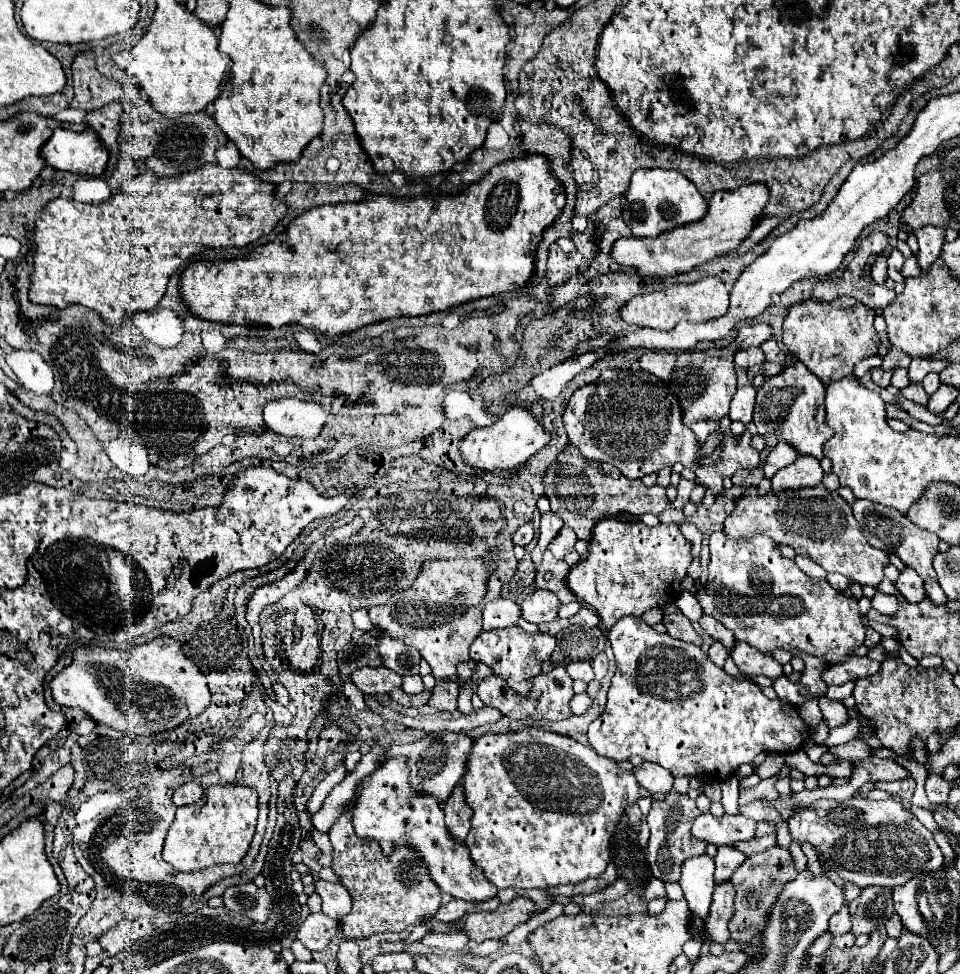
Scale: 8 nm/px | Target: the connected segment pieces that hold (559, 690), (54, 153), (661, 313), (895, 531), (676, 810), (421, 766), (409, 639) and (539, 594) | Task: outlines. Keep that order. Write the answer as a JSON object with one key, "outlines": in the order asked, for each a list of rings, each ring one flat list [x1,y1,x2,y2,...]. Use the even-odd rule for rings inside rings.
{"outlines":[[[563,666,553,668,547,674,539,674,537,678,533,678,533,692,529,692,527,696,521,696,517,692,513,692,507,682,501,676,487,676,487,680,483,680,477,686,477,694,483,700,485,706,493,706,497,708,503,716,509,716,511,720,523,720,523,718,533,718,533,720,565,720,569,718,571,712,571,698,573,698,573,688,571,688,573,680,567,676,567,670]],[[57,128,43,146,43,158,47,166,57,170,101,176,107,166,109,152,99,144,99,136,95,136,93,128,85,128,83,132]],[[707,276,695,284,679,284,679,286,659,290,659,292,637,296,621,308,621,318,627,324,671,330,671,328,675,328,675,324,679,324,683,320,685,322,717,320,719,316,727,314,727,308,729,308,729,290,725,288,723,280,717,276]],[[855,500,853,502,853,516,857,518,859,528,861,528,861,532,865,534,865,538,867,538,867,542,871,546,881,548,881,550,891,552,891,554,897,554,907,566,917,570,917,574,923,580,925,578,937,578,935,570,931,566,931,560,937,554,939,538,933,532,927,532,927,530,915,526,901,512,895,512,895,508,883,506,883,504,875,504,871,500]],[[671,792,663,800,653,802,651,812,647,814,647,824,651,828,651,838,649,838,649,846,647,846,647,860,649,860,651,872,655,878,659,878,663,882,677,882,679,874,681,874,681,864,687,858,701,856,705,852,707,844,703,844,701,840,695,840,691,836,691,824,700,814,700,810,697,810,697,806,695,806,695,800,691,800,685,794]],[[439,730,439,732,431,732,425,738,411,742,411,744,403,744,403,746,391,746,389,756,393,754,405,754,409,756,409,770,411,770,411,786,417,792,431,792,437,796,439,802,443,802,451,790,455,788,455,784,461,780,463,772,465,772,465,764,467,764,467,752,471,752,471,744,473,738,465,732,447,732,447,730]],[[465,558,429,560,423,564,411,588,397,594,393,604,369,608,367,610,369,618,377,628,383,628,391,636,403,640,407,646,415,646,431,666,431,672,437,680,445,676,453,676,457,662,469,660,469,646,481,632,481,604,487,598,487,584,495,566,497,562,491,558,489,560,465,560]],[[541,588,527,594,525,600,521,602,523,618,529,620,529,622,535,622,535,624,555,620,557,608,559,608,559,600,553,596,553,592,547,592,547,590,541,590]]]}

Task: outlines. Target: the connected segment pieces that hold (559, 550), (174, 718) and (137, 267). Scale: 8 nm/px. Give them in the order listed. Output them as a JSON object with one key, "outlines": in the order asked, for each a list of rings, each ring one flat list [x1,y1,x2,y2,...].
{"outlines":[[[561,528,561,532,551,540,549,550,553,552,555,558,563,558,567,552,573,550,575,540,577,540,577,536,575,536,575,532,571,532,571,528]],[[155,638,141,646,127,650,107,650,97,646,81,646,73,650,73,662,65,666,51,680,51,694,59,706,77,706,89,714,97,724,107,724,115,730,133,732,137,730,137,718,151,714,151,724,161,730,171,730,183,724,187,718,199,716,209,704,209,688,201,670,183,654,181,642,175,638]],[[203,164,193,172,187,172,183,176,175,176,175,178,161,178,155,176,153,172,143,172,135,178,131,178,129,182,123,184,123,188,113,194,109,200,105,200,103,204,83,204,77,200,63,200,63,198,55,198,51,200,43,210,41,216,35,224,35,234,33,234,33,242,37,246,33,260,35,260,35,270,31,274,31,290,29,290,29,298,35,304,49,304,49,306,57,306,57,308,65,308,67,304,83,304,93,308,95,312,101,314,101,318,111,324,111,326,121,326,121,322,135,312,141,310,153,310,159,300,163,298,169,278,175,274,175,270,191,256,203,252,203,248,217,248,217,246,247,246,251,242,255,242,261,236,267,236,279,220,283,220,283,216,287,214,287,204,283,204,281,198,277,198,275,194,277,184,273,182,263,182,259,180,255,174,243,170,243,168,223,168,221,164]]]}

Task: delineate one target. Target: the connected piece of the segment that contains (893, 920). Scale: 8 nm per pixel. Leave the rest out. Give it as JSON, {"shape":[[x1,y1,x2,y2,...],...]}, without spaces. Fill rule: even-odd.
{"shape":[[893,914,893,916,887,920,885,928,887,928,887,934,889,934,889,936,899,938,899,936,901,936,901,932,903,932,903,922,899,920,899,916,895,916,895,914]]}

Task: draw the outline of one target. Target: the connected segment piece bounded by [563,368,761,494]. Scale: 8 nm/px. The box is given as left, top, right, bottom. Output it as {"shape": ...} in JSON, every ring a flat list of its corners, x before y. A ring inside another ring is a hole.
{"shape":[[603,370,595,382,573,392,563,414,563,422,571,446,575,446,589,460,603,460,619,468,627,478,657,474,661,468,681,462,685,468,693,470,697,480,709,486,713,494,721,494,723,478,733,476,737,470,751,470,761,464,759,450,751,446,751,434,745,432,743,436,733,436,727,432,719,442,721,458,711,466,703,466,703,444,683,424,683,408,679,408,679,398,665,384,661,384,657,376,643,370]]}

